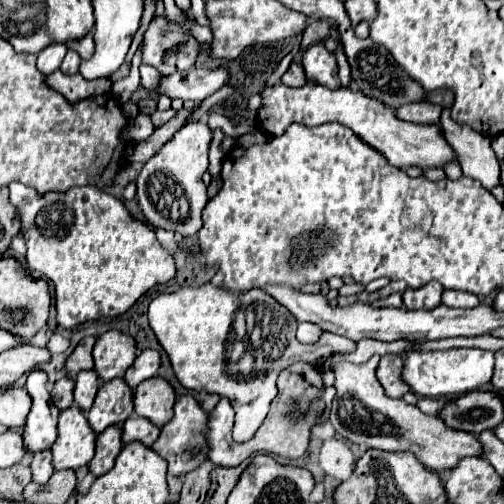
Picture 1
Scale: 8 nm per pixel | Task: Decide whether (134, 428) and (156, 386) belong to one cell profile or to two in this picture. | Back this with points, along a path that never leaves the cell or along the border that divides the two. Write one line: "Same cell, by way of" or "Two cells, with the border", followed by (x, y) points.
Two cells, with the border (134, 415), (141, 416), (143, 419), (148, 419), (152, 424), (155, 424), (156, 426), (158, 426), (158, 428), (160, 428)

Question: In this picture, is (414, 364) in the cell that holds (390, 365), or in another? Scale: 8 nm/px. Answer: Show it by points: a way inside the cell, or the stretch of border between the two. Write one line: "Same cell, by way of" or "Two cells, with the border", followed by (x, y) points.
Two cells, with the border (403, 359), (401, 377), (402, 380), (410, 387), (411, 391)

